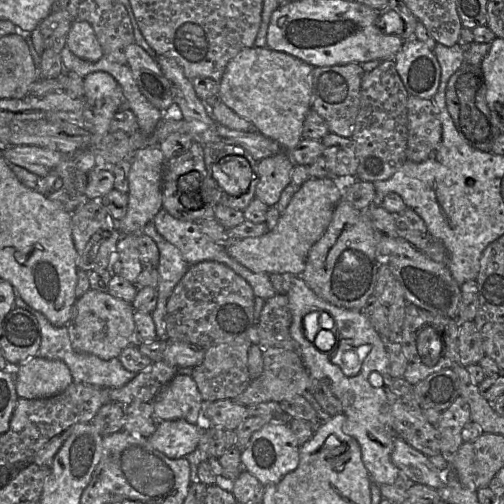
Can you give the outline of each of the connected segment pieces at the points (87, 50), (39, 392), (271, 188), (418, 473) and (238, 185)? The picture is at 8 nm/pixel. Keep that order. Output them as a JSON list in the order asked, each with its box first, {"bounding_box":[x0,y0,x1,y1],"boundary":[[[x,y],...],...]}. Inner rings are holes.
[{"bounding_box":[66,21,104,62],"boundary":[[[86,21],[73,22],[66,45],[76,56],[89,62],[97,62],[104,56],[93,27]]]},{"bounding_box":[10,356,73,399],"boundary":[[[36,356],[10,369],[16,374],[17,395],[23,399],[49,398],[63,392],[73,383],[68,366],[60,360],[49,360]]]},{"bounding_box":[256,152,295,206],"boundary":[[[285,152],[264,158],[257,162],[258,183],[256,197],[267,206],[274,206],[284,188],[291,183],[295,164]]]},{"bounding_box":[391,437,445,489],"boundary":[[[395,437],[391,460],[401,474],[413,483],[424,484],[434,489],[445,485],[444,473],[433,466],[429,457],[399,437]]]},{"bounding_box":[213,155,252,196],"boundary":[[[228,155],[214,164],[213,176],[227,194],[240,196],[249,188],[252,171],[245,158]]]}]

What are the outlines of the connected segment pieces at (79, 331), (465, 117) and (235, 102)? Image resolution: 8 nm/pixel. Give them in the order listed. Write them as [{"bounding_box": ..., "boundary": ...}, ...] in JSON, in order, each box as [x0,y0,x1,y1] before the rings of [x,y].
[{"bounding_box":[66,289,134,360],"boundary":[[[89,289],[79,297],[66,324],[72,348],[79,353],[93,354],[103,360],[118,358],[133,343],[134,308],[131,303],[112,297],[107,292]]]},{"bounding_box":[446,64,501,152],"boundary":[[[466,64],[459,68],[449,79],[446,87],[446,106],[461,135],[475,149],[492,152],[495,138],[501,133],[493,124],[486,102],[486,83],[481,65]]]},{"bounding_box":[218,47,313,150],"boundary":[[[268,47],[240,51],[227,65],[219,81],[218,99],[249,121],[254,130],[277,141],[283,150],[293,150],[303,138],[303,123],[311,110],[311,72],[313,67],[296,57]]]}]

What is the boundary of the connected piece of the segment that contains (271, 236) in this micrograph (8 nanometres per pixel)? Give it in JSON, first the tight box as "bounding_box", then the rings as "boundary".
{"bounding_box":[223,177,341,276],"boundary":[[[333,177],[309,178],[292,196],[275,228],[260,237],[232,239],[223,245],[232,258],[252,272],[299,276],[305,269],[311,247],[326,231],[341,199],[341,190]]]}

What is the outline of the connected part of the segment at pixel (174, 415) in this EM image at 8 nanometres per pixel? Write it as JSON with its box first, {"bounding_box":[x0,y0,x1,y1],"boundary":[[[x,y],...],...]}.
{"bounding_box":[151,372,205,424],"boundary":[[[178,372],[151,403],[162,421],[184,419],[191,424],[203,422],[205,402],[188,372]]]}

